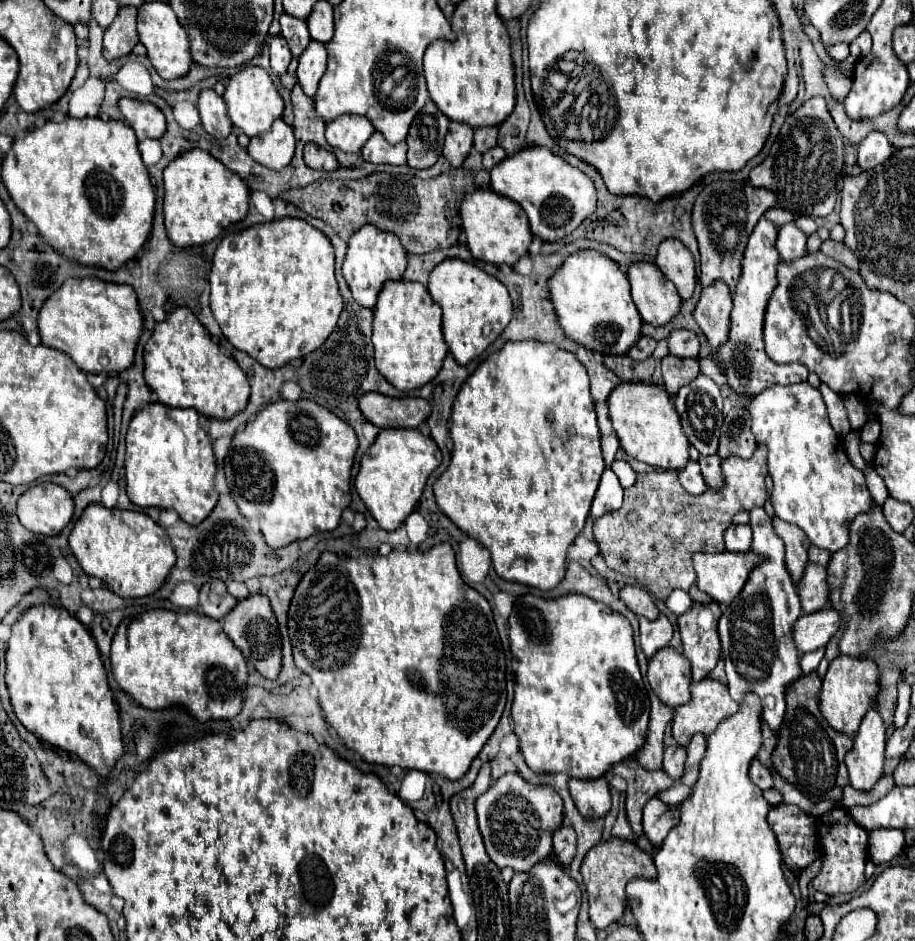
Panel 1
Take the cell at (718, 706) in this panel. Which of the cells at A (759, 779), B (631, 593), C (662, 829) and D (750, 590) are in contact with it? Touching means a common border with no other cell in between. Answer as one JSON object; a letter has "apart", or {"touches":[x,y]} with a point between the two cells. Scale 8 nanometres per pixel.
{"A":"apart","B":"apart","C":"apart","D":{"touches":[731,696]}}

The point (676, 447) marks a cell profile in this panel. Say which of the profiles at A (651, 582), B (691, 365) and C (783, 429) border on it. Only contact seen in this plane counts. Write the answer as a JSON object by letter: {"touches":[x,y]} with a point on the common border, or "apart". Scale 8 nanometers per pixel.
{"A":{"touches":[666,469]},"B":{"touches":[667,391]},"C":"apart"}

